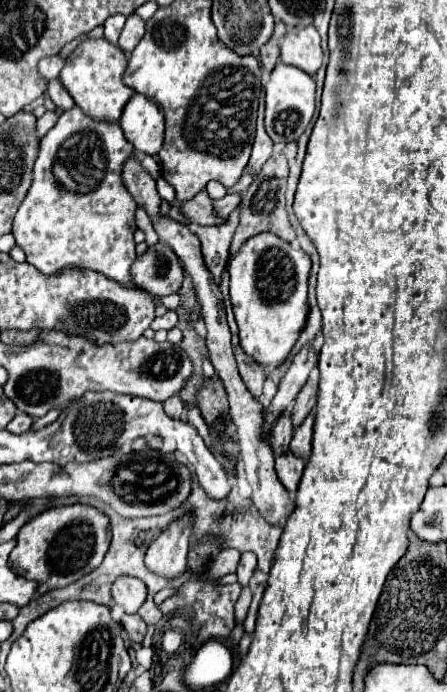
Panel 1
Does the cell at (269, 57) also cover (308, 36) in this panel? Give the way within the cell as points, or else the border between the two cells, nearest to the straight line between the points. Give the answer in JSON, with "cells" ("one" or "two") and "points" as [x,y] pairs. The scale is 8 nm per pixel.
{"cells":"two","points":[[280,62],[281,41],[283,40],[283,37],[287,34],[287,31],[289,31],[290,28]]}

